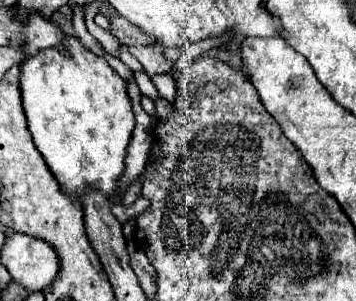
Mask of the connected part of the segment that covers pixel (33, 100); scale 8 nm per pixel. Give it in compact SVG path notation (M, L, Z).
M67 35L67 55L55 51L41 51L31 59L21 63L21 101L29 131L33 135L35 147L45 157L51 173L59 181L67 195L81 197L85 187L97 187L105 195L113 195L117 189L117 179L125 169L127 145L131 141L131 131L135 127L135 115L127 95L127 83L107 65L107 61L91 53L77 37Z

